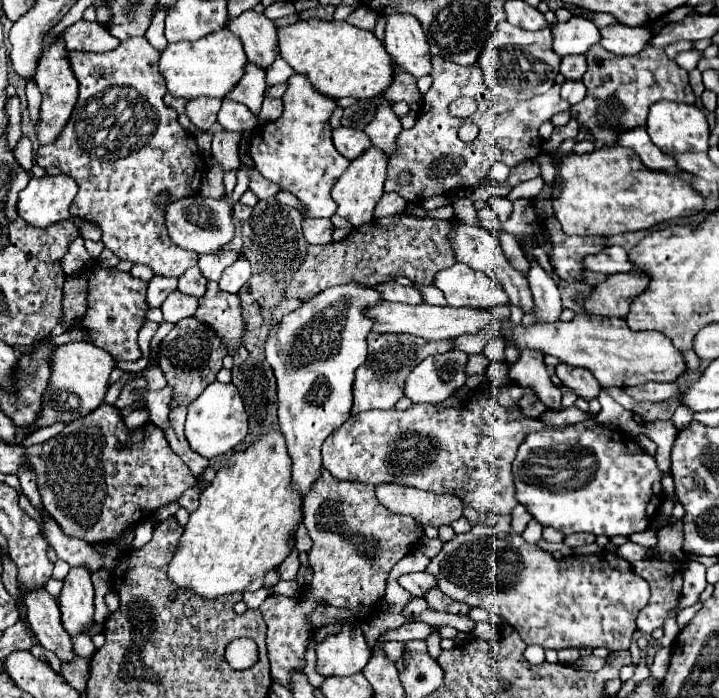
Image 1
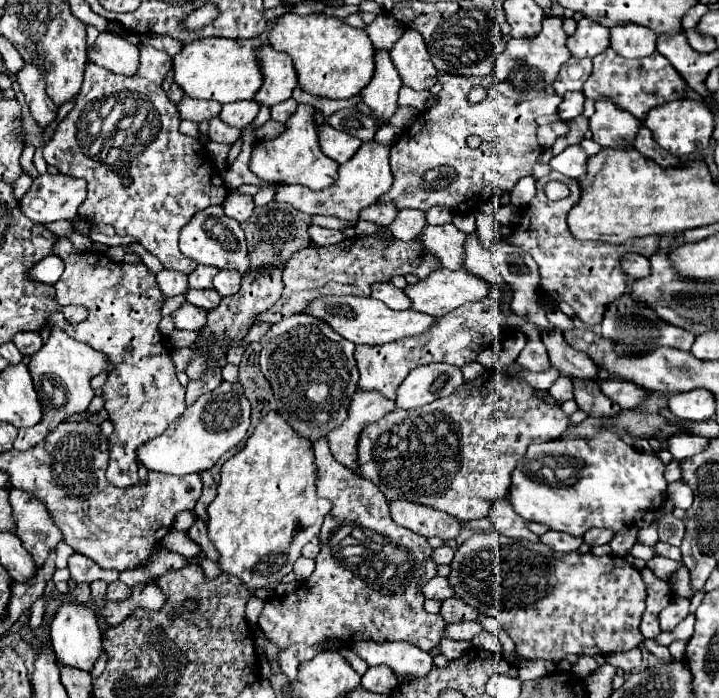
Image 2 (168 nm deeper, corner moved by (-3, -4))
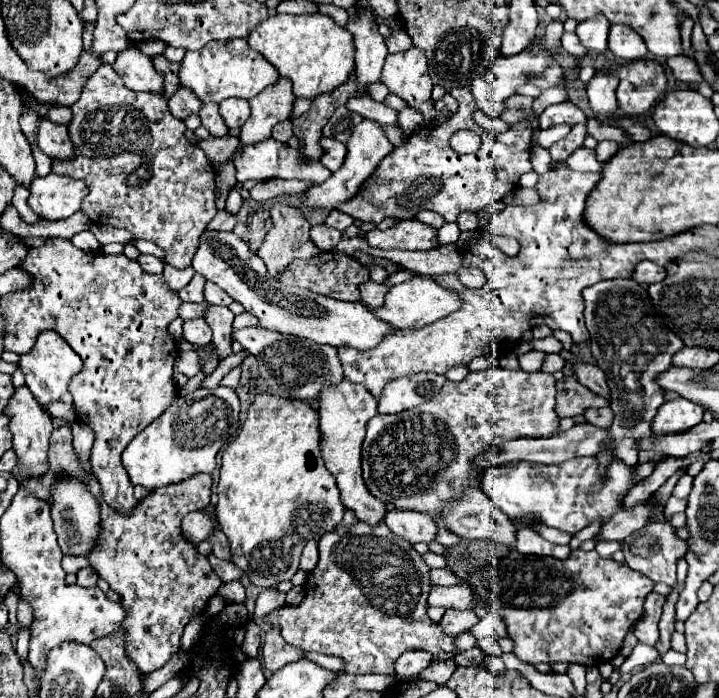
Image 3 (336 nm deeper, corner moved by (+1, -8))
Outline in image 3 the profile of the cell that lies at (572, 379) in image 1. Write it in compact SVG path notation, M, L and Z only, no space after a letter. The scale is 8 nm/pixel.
M601 407L601 409L589 409L585 411L585 419L601 429L609 429L613 423L613 411L609 407Z

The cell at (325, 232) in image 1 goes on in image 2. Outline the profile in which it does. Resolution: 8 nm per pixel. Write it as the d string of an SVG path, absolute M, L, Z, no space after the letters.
M311 225L309 227L309 237L311 237L311 243L319 245L319 247L335 245L335 243L341 243L345 239L341 231L337 231L337 229L325 229L325 227L319 227L319 225Z

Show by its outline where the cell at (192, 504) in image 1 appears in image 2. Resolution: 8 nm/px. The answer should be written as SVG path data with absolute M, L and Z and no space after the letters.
M193 511L193 517L195 517L195 523L189 527L189 535L191 535L191 539L195 541L195 543L199 543L201 545L201 549L205 551L205 555L207 557L211 557L213 561L217 559L217 551L213 551L213 547L209 547L209 539L207 539L207 525L205 525L205 521Z

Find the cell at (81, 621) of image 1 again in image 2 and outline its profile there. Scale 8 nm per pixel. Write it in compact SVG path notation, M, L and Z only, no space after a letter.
M67 601L59 607L52 619L50 622L51 645L56 658L65 665L91 671L103 645L101 645L101 633L97 627L97 617L89 609L89 605Z

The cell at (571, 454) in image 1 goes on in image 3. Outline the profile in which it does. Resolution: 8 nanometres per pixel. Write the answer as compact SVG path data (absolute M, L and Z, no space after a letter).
M569 459L557 467L541 467L537 463L515 463L513 467L493 467L485 471L481 489L493 499L493 503L507 517L535 515L543 525L557 527L565 533L575 535L591 521L609 521L623 505L625 493L633 487L631 477L635 467L625 467L621 461L613 461L607 469L607 479L601 481L597 459Z

